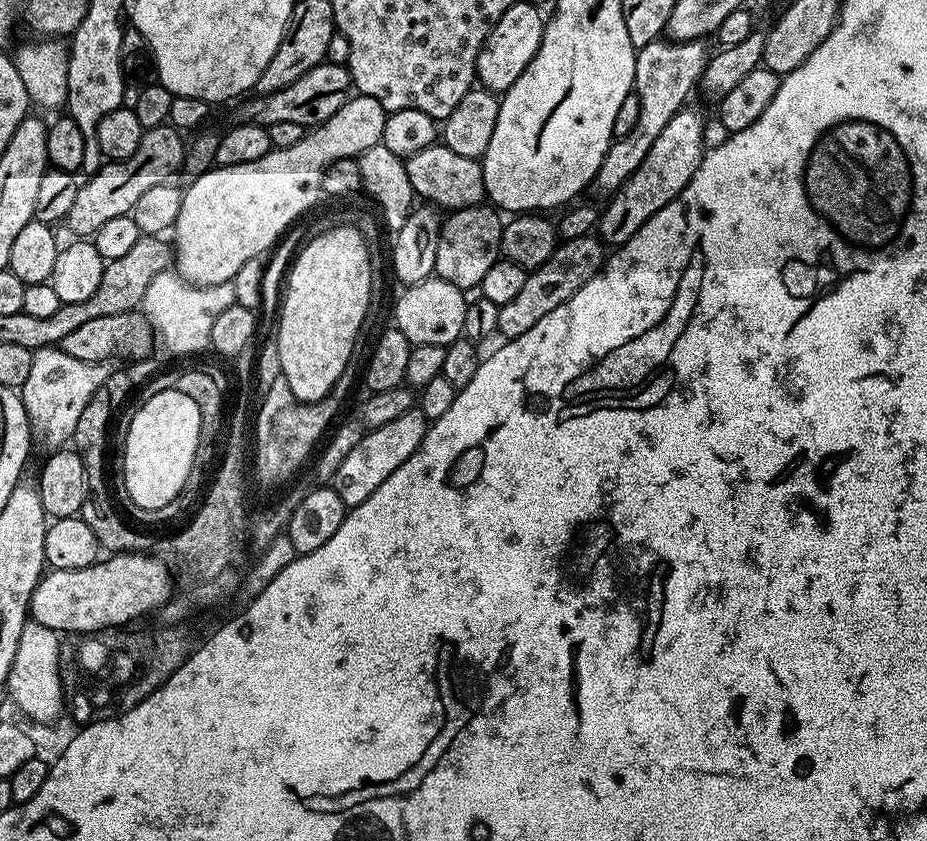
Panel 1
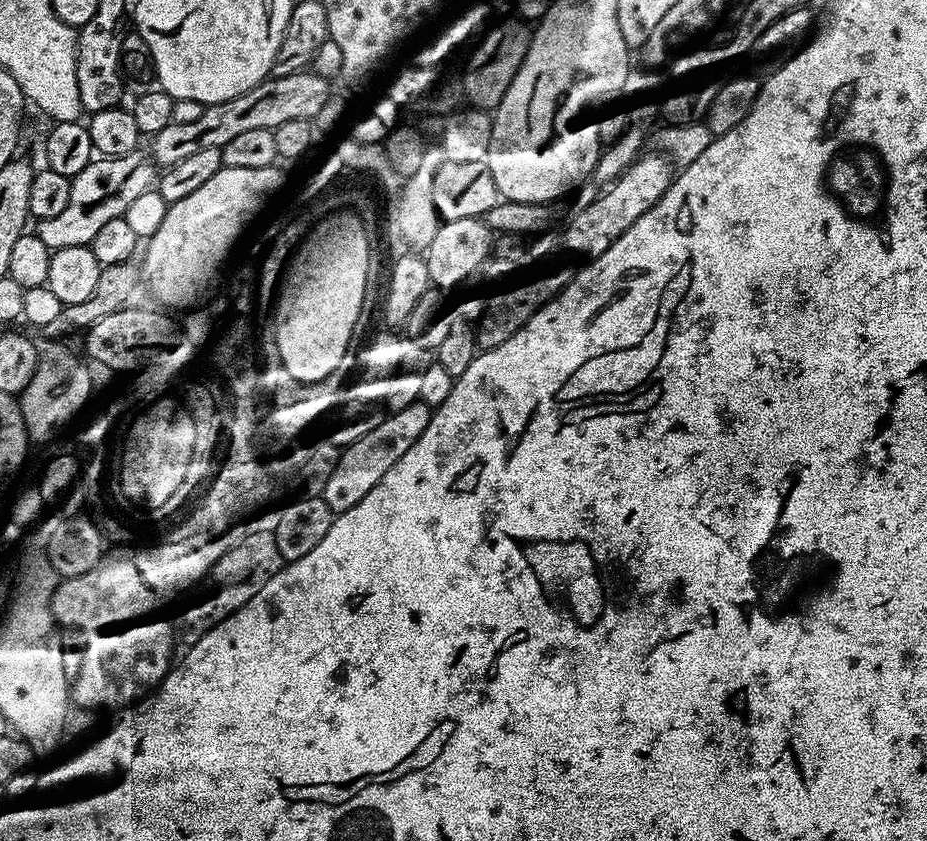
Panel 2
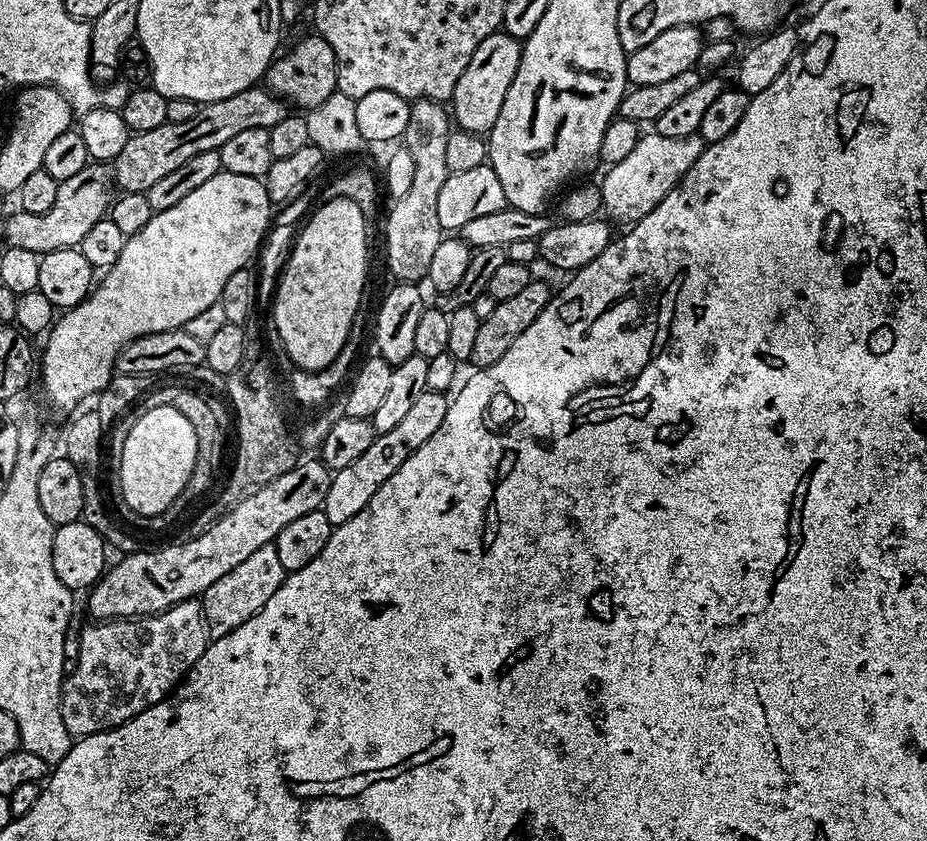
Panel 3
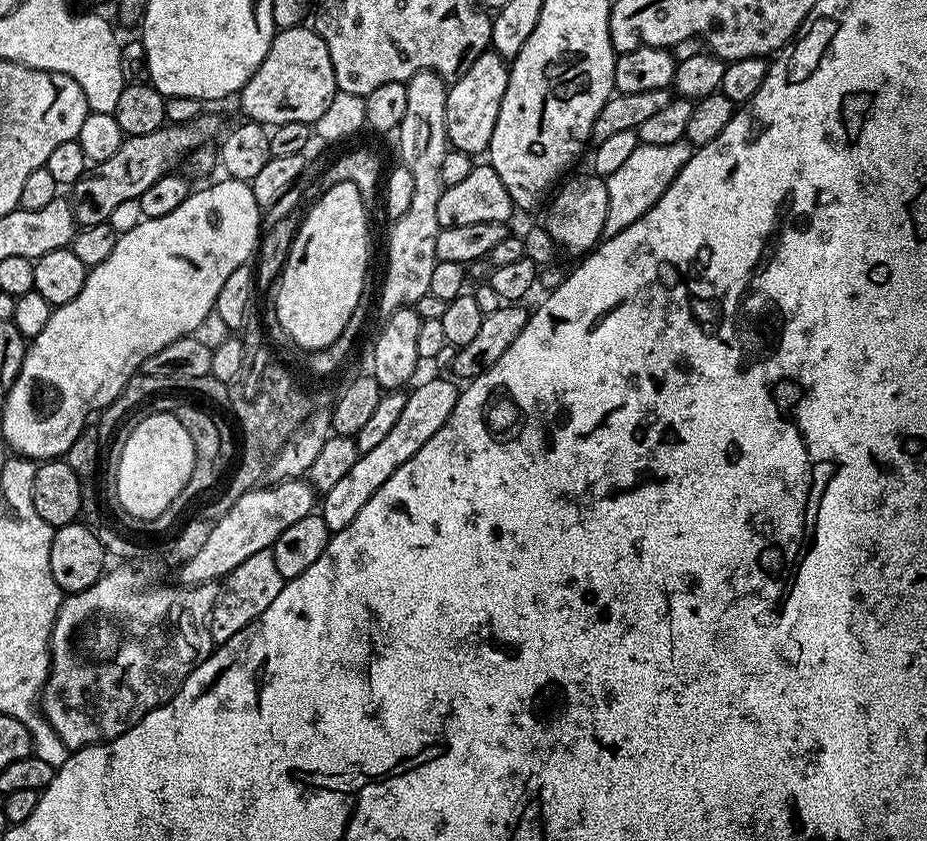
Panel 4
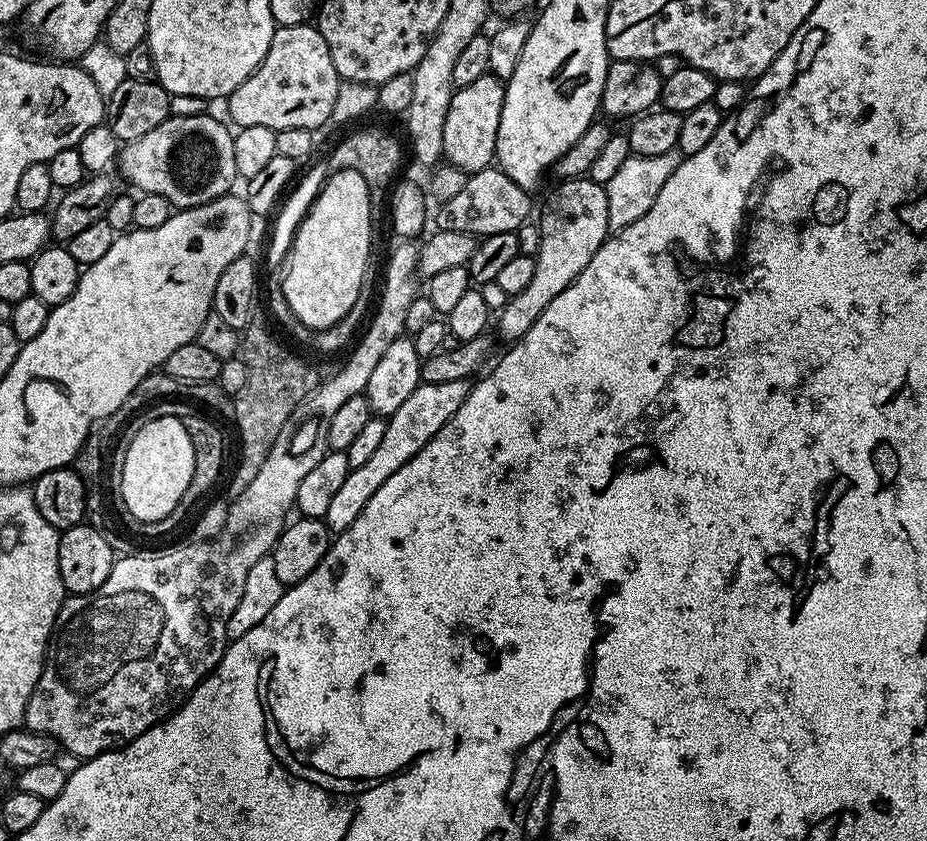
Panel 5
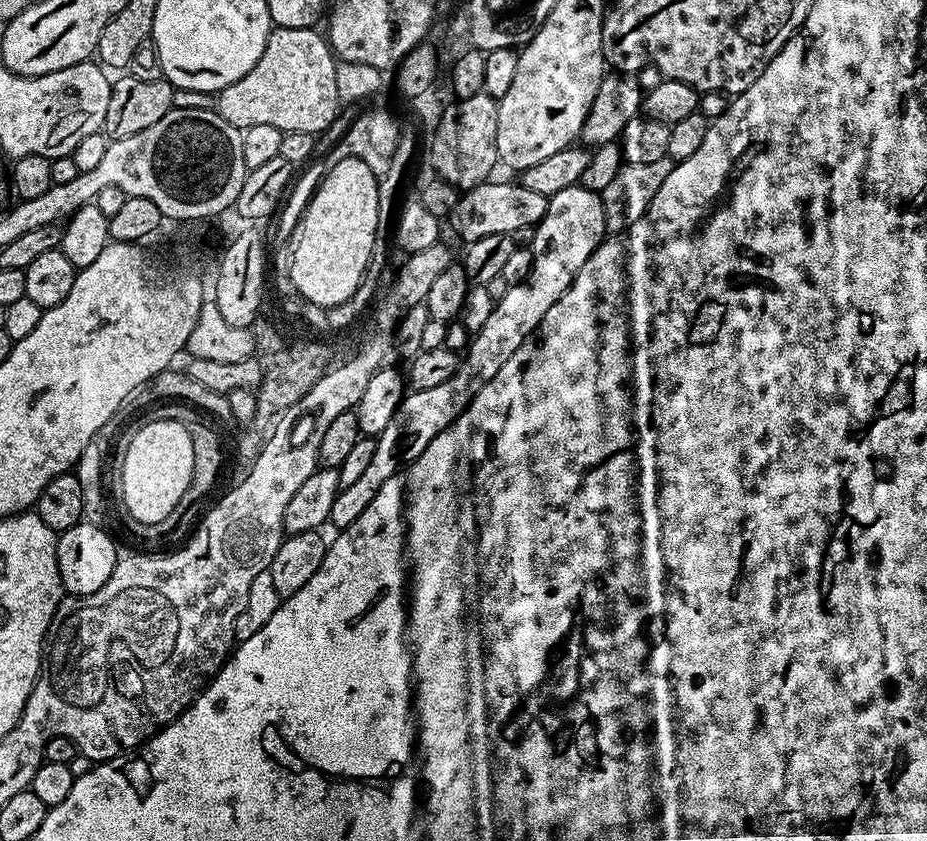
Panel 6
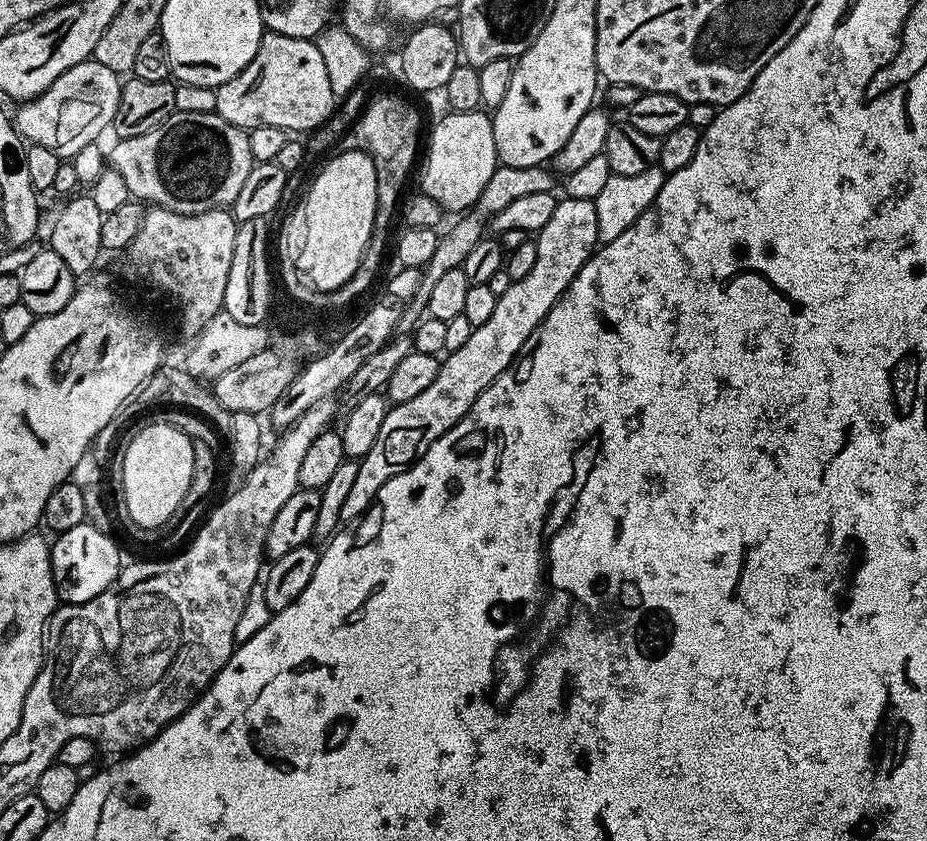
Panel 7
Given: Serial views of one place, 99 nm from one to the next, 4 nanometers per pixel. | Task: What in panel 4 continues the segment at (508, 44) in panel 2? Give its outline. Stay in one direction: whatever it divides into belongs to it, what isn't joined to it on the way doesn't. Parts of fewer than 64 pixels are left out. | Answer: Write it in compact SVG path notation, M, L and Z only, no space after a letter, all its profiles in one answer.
M491 50L481 51L477 60L459 73L458 79L448 89L446 98L446 126L451 147L469 154L487 153L488 143L498 122L498 110L508 85L509 65Z

